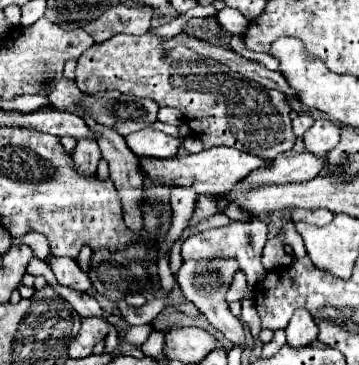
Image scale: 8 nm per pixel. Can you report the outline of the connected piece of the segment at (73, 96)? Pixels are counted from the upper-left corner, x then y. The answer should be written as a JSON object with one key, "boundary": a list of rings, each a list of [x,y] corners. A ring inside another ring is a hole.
{"boundary":[[[66,78],[54,80],[52,82],[52,90],[48,94],[48,98],[50,98],[54,108],[68,110],[72,114],[80,112],[80,96],[84,96],[84,94],[78,90],[76,82],[74,80],[66,80]]]}

